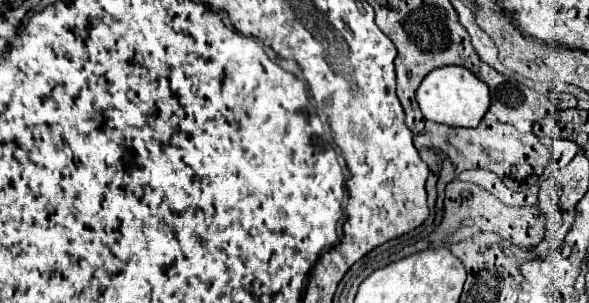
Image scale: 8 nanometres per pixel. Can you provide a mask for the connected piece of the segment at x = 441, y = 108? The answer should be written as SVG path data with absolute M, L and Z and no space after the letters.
M457 65L439 67L431 71L417 89L417 103L425 119L449 127L477 127L491 105L489 87L481 79L477 79L469 69Z

